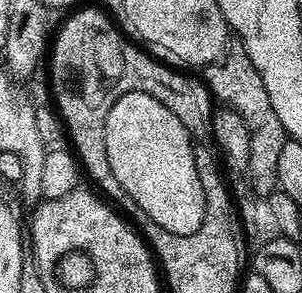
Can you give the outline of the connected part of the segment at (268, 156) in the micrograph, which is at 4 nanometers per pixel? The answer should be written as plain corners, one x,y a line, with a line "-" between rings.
235,38
228,41
228,53
214,64
206,64
202,69
202,79
208,85
208,91
221,105
232,108
246,122
250,130
250,166
249,180
252,190
257,195
267,198
277,191
278,157
286,139
286,133
278,114
274,114
274,105
270,102
270,94
266,94
266,86
262,86
262,78
244,52
244,44

